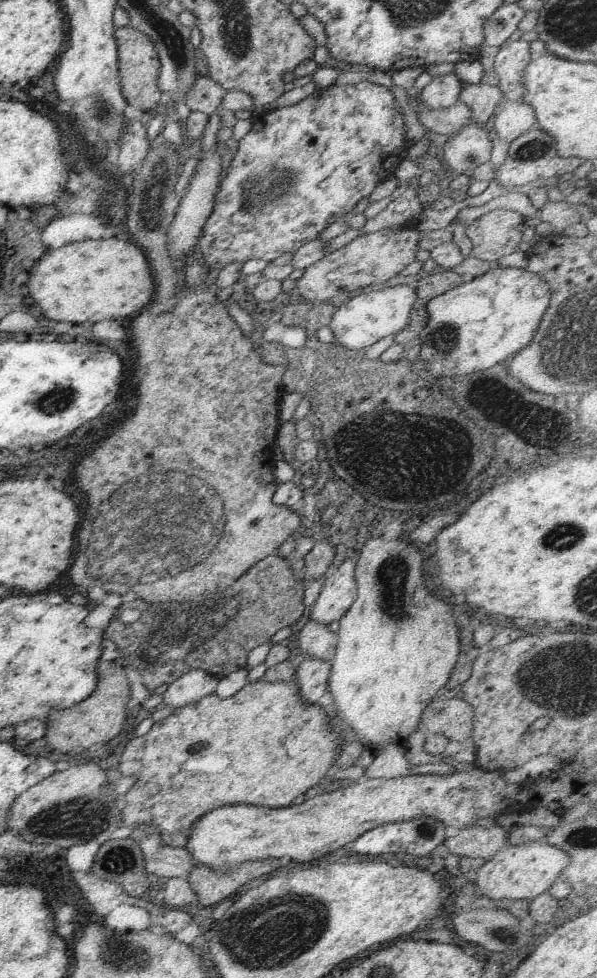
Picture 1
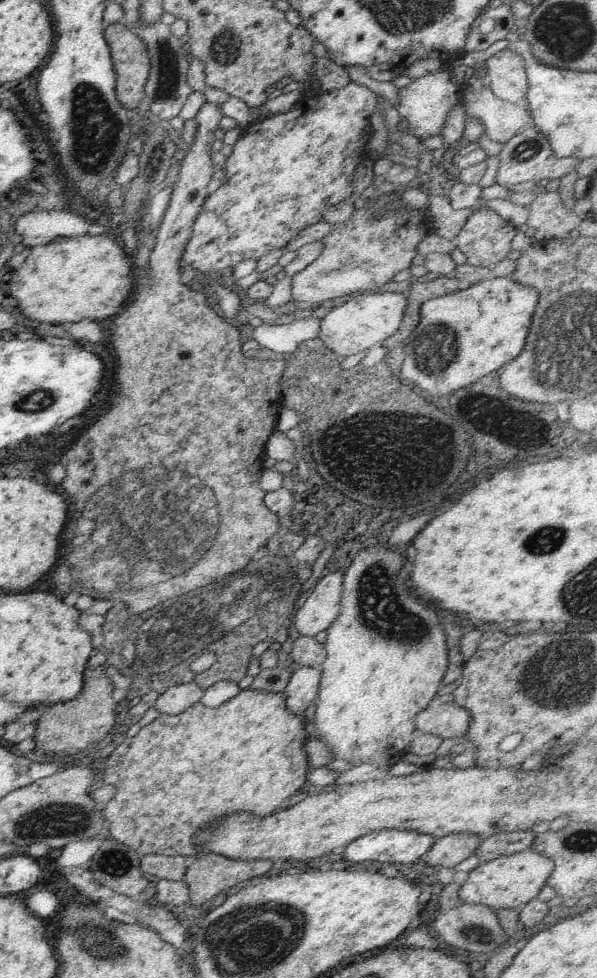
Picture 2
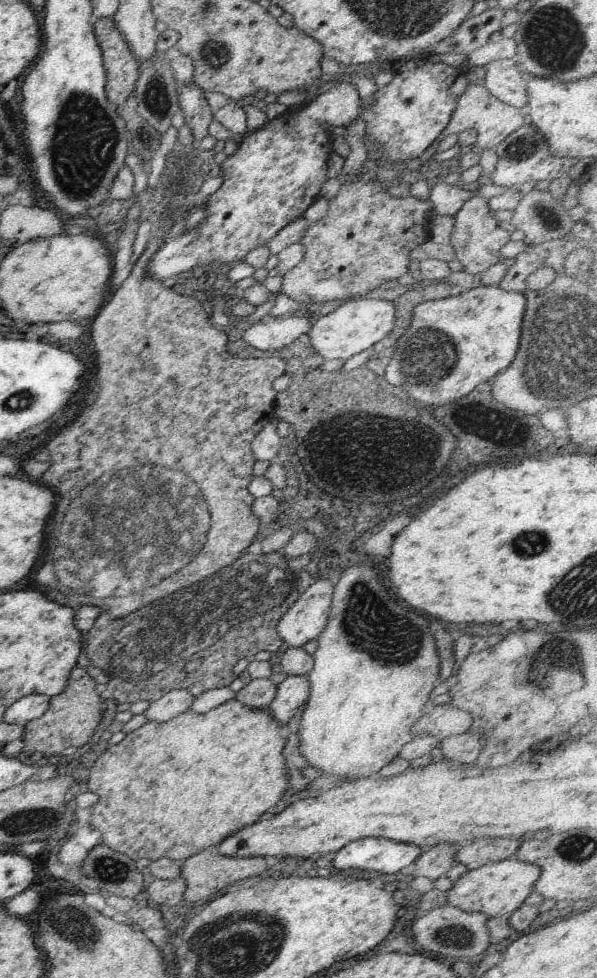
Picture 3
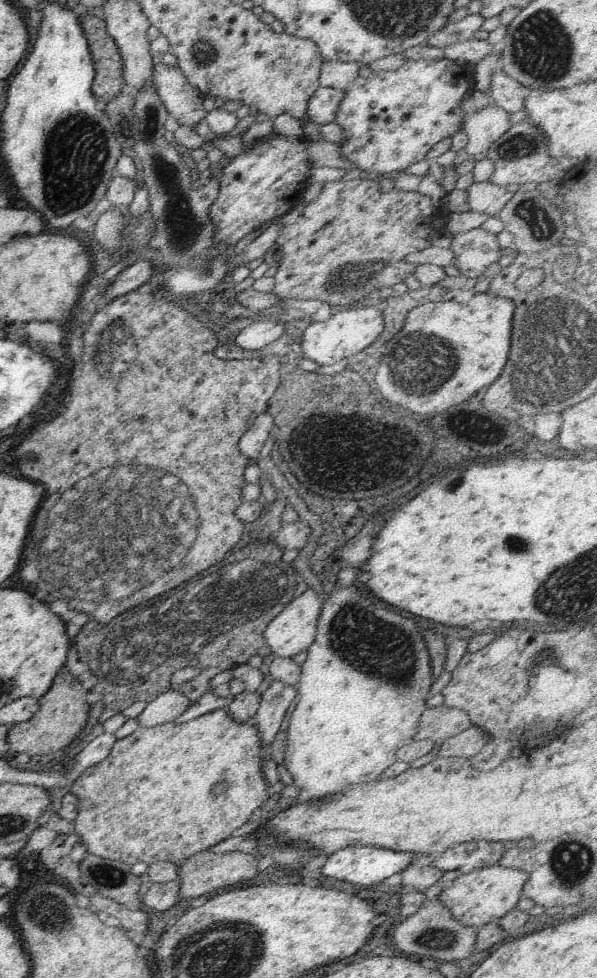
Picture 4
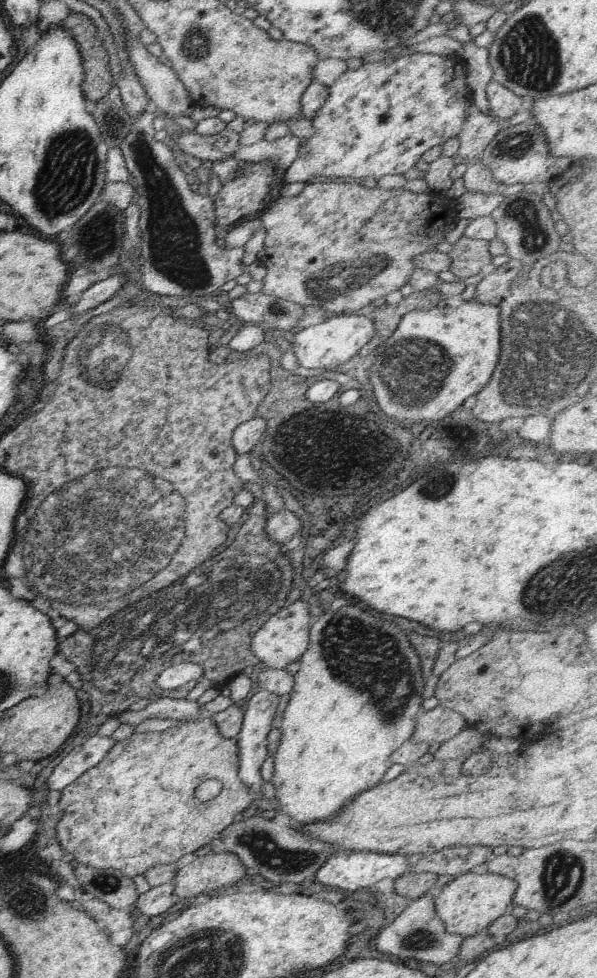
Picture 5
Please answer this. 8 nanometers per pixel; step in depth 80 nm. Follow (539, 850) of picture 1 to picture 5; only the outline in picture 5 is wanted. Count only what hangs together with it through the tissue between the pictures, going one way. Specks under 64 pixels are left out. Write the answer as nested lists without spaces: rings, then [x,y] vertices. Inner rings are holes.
[[[488,870],[485,874],[466,872],[445,883],[433,894],[436,915],[445,923],[448,933],[470,937],[488,926],[512,904],[516,880]]]

